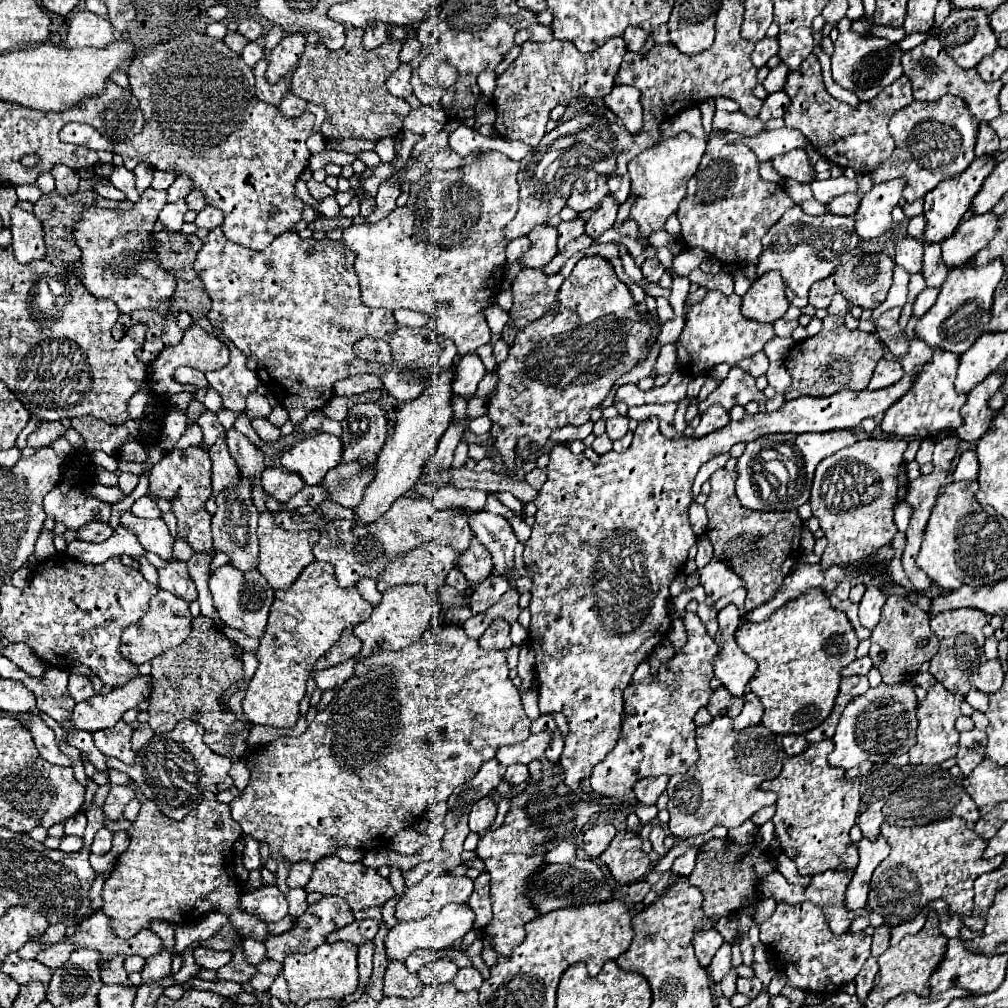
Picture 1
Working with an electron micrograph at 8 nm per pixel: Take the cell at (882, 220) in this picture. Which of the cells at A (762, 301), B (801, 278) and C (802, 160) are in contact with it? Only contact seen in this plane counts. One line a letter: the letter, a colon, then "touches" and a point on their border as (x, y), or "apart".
A: apart
B: touches (854, 228)
C: apart

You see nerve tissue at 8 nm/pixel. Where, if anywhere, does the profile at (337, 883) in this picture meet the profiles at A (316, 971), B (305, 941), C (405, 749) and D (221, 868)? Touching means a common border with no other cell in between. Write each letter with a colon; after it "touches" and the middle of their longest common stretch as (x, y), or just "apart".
A: apart
B: touches (340, 898)
C: touches (324, 856)
D: apart

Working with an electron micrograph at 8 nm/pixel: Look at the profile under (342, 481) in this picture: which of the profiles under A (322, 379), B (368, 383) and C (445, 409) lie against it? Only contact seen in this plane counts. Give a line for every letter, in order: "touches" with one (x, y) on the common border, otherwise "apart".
A: apart
B: apart
C: touches (365, 486)

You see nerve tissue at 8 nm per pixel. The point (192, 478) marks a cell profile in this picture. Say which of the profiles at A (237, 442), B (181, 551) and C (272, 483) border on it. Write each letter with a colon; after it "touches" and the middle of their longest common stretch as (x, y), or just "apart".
A: apart
B: touches (186, 542)
C: apart

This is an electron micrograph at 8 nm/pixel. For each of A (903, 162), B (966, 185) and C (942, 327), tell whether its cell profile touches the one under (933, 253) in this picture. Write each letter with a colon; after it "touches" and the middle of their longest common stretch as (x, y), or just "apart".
A: apart
B: touches (932, 243)
C: touches (944, 279)

